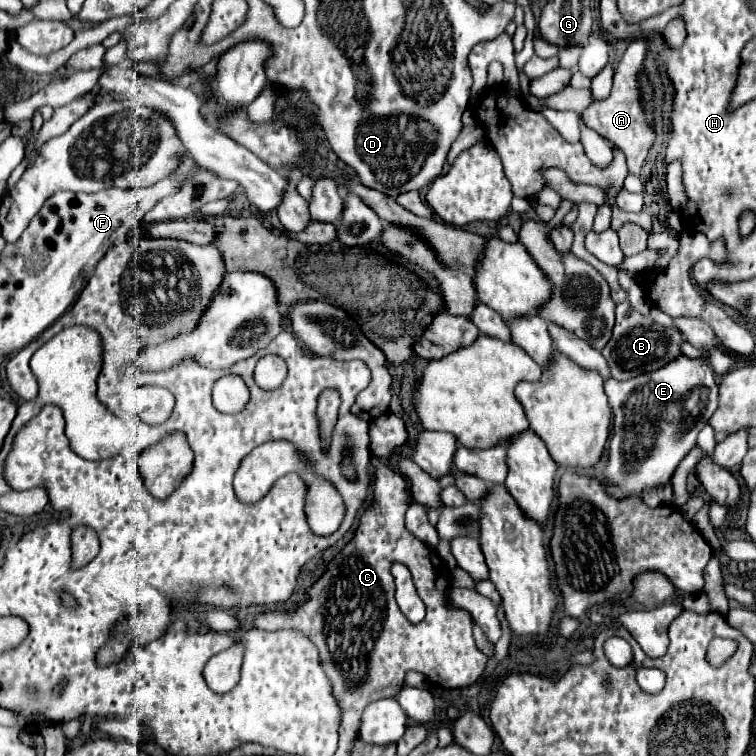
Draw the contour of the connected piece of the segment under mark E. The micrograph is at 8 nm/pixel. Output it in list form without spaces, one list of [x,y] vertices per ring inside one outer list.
[[[679,355],[667,365],[659,367],[657,371],[637,375],[635,379],[629,381],[605,379],[603,387],[615,415],[613,437],[609,443],[609,463],[603,475],[603,483],[611,487],[613,495],[639,495],[647,487],[669,483],[679,461],[697,445],[699,431],[717,409],[719,387],[715,383],[711,367],[707,367],[703,359],[691,359],[687,355]]]

